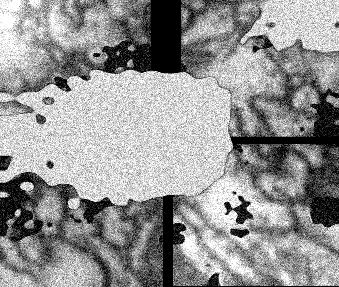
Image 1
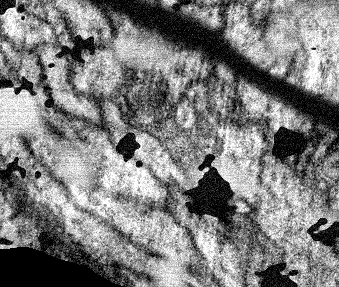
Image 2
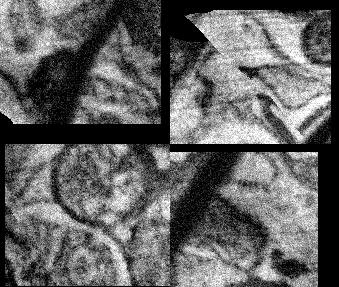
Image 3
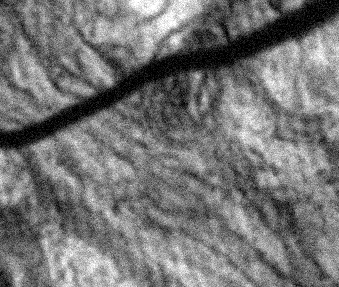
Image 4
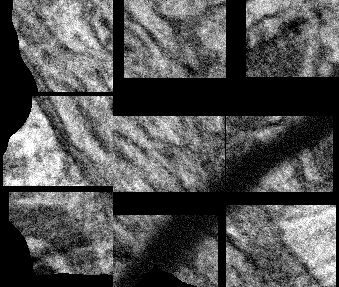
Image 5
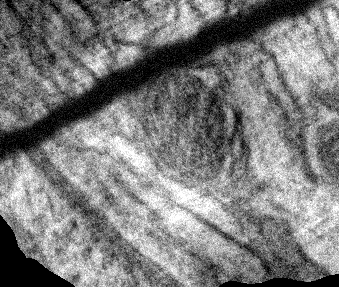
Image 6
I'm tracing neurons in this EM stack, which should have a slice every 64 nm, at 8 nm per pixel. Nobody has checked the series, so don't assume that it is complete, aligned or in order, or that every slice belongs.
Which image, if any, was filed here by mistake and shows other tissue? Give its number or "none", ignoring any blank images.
3

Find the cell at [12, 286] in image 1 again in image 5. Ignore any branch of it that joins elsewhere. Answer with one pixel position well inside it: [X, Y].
[63, 16]

